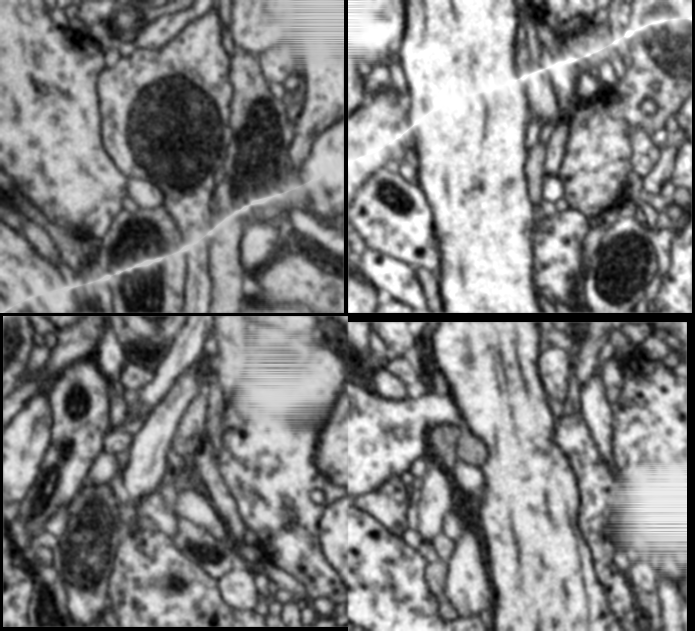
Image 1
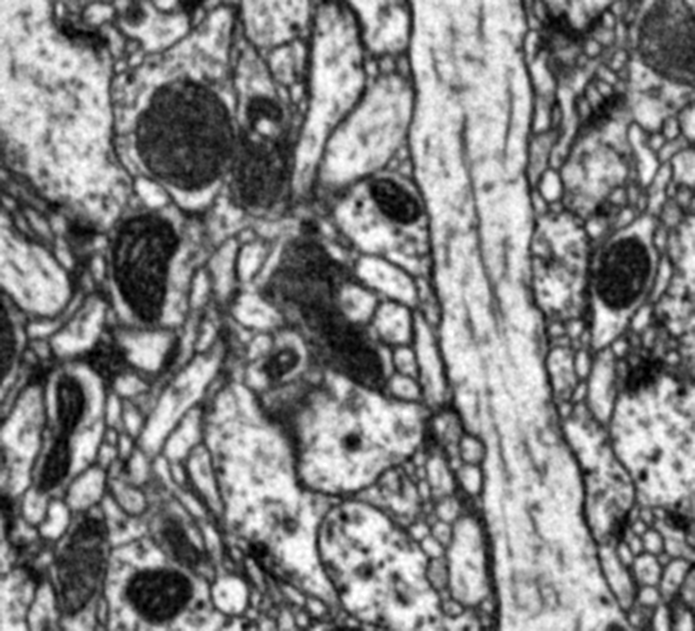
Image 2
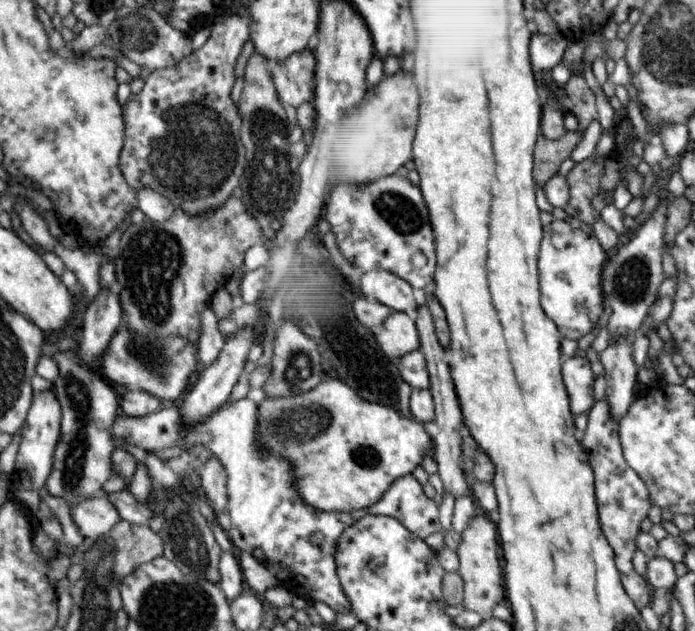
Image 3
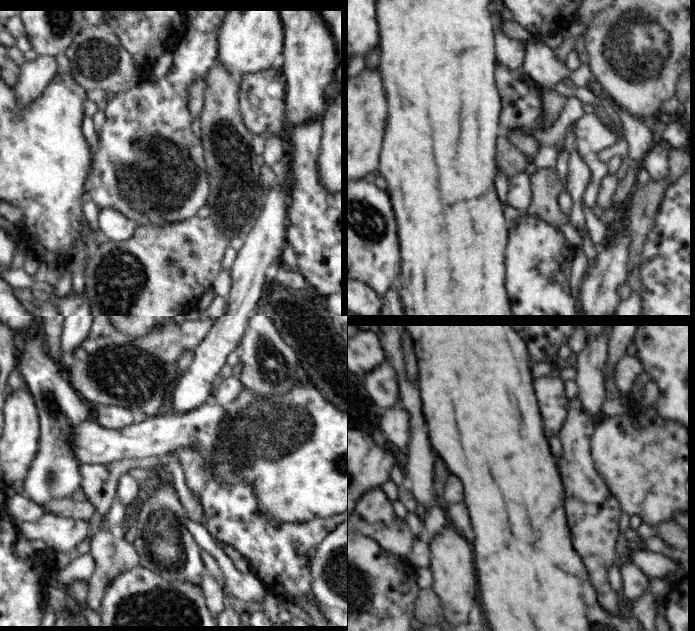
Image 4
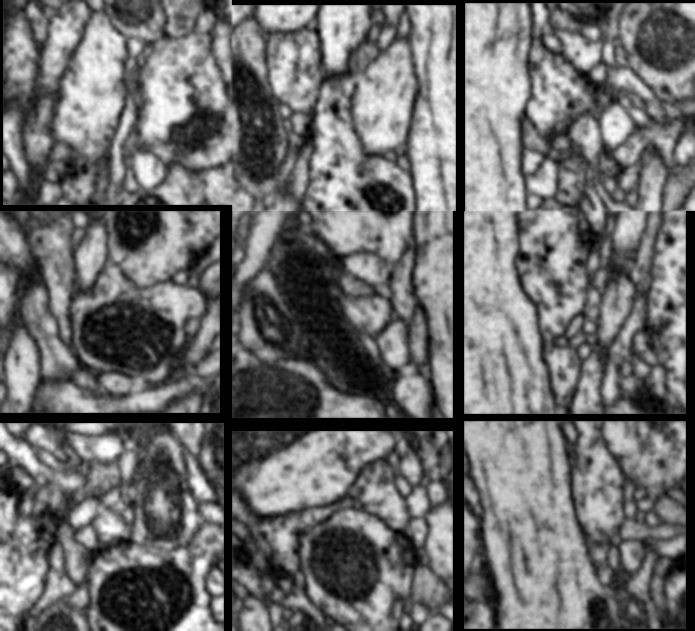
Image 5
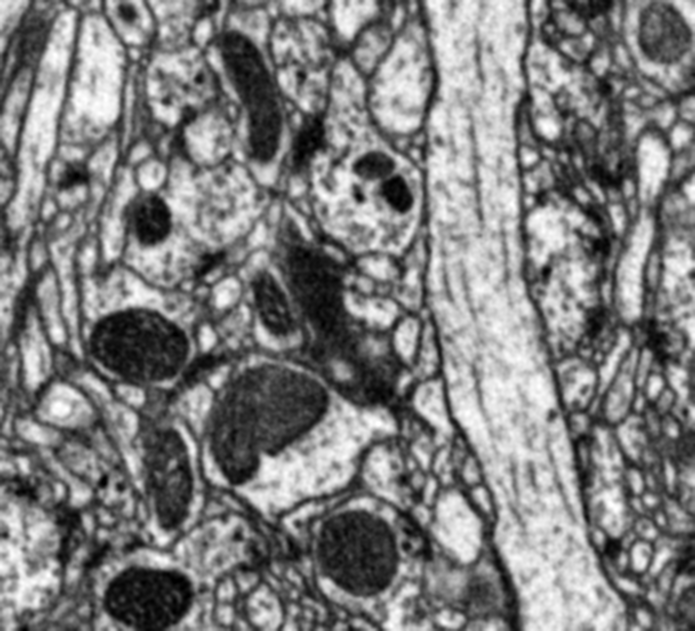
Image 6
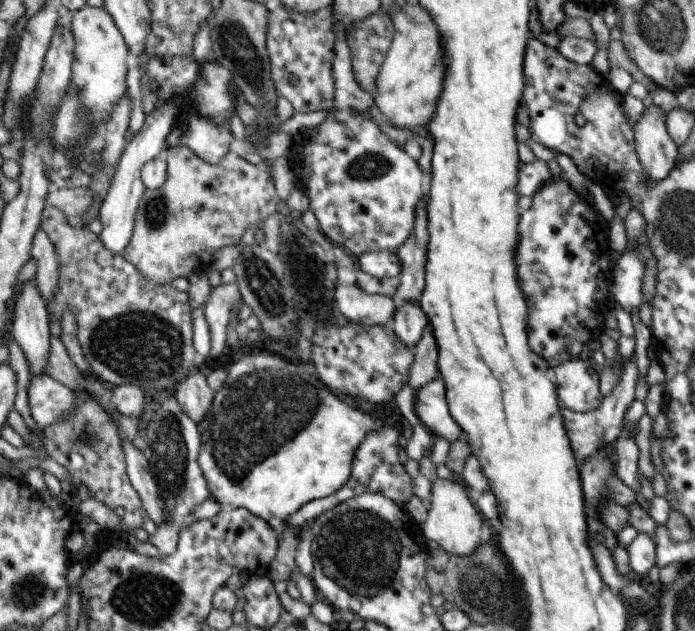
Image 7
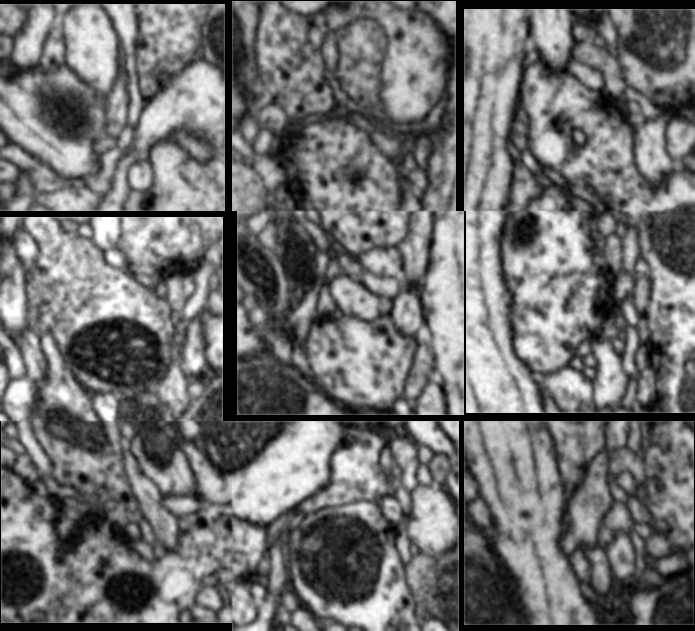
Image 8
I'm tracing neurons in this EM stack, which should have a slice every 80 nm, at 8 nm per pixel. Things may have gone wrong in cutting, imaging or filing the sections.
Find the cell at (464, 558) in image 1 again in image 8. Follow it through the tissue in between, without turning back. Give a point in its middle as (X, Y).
(433, 527)

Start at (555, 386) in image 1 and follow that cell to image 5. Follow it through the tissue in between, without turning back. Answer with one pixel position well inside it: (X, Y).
(566, 365)

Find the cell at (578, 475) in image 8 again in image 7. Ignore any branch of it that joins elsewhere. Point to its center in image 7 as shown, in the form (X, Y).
(589, 431)

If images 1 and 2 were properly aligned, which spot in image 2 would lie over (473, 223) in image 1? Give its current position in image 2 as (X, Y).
(472, 227)

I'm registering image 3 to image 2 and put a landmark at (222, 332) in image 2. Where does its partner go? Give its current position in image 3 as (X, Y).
(233, 349)

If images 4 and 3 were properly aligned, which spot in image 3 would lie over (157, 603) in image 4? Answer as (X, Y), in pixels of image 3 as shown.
(177, 593)

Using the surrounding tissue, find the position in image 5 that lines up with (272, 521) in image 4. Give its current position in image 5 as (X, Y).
(268, 508)

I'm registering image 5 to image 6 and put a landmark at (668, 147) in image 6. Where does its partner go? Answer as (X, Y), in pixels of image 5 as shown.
(669, 150)

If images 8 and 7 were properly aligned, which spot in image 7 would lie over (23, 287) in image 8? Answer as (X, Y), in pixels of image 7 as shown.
(39, 284)

